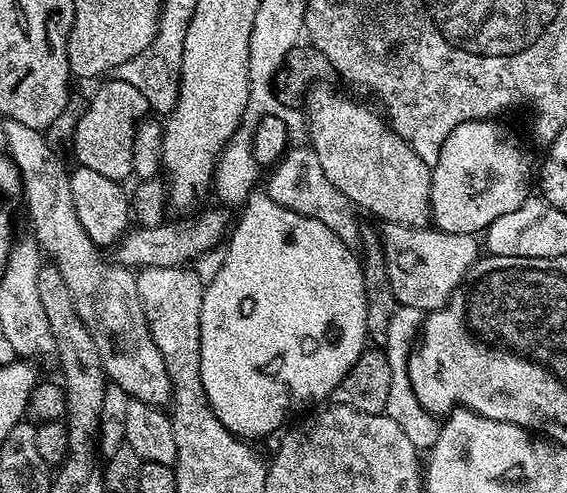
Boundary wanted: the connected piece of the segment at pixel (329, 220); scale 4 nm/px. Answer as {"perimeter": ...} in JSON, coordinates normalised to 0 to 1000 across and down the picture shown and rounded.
{"perimeter":[[[545,296],[520,300],[510,302],[503,320],[474,351],[478,357],[469,391],[483,412],[536,436],[538,442],[564,446],[564,454],[578,454],[578,462],[586,462],[586,471],[593,471],[593,479],[600,479],[600,487],[607,487],[610,499],[637,501],[642,475],[638,483],[638,467],[631,460],[635,434],[626,424],[619,400],[578,365],[552,302]]]}

